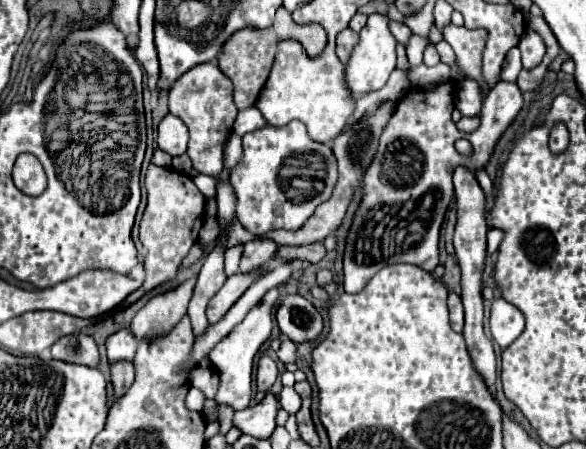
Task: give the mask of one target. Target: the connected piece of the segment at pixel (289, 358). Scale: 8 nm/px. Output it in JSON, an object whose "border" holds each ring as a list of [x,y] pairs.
{"border":[[[282,339],[282,347],[278,351],[278,359],[282,363],[294,363],[296,361],[296,355],[298,355],[296,343],[292,343],[290,339]]]}

